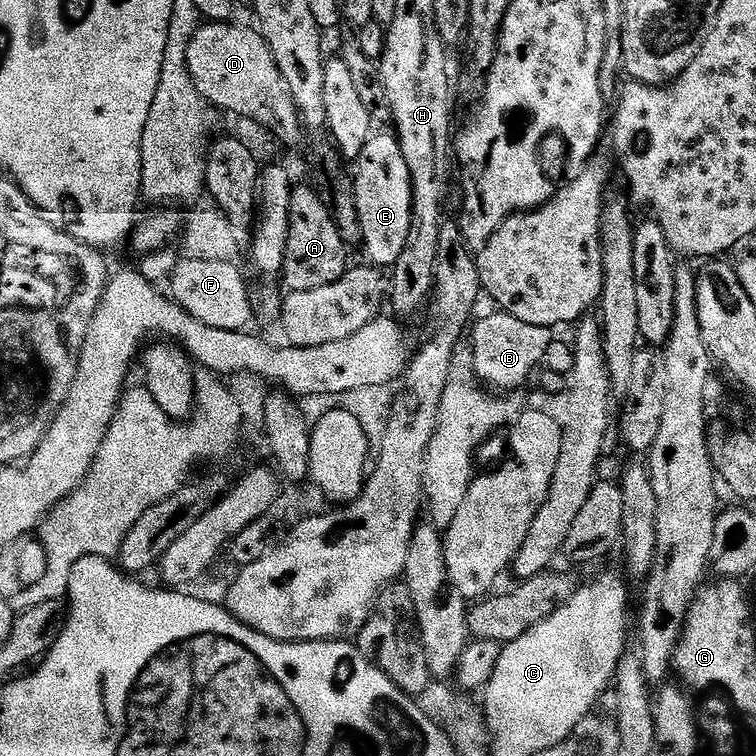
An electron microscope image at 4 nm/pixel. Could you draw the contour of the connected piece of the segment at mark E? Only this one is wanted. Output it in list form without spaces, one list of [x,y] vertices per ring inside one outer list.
[[[395,135],[369,136],[362,154],[354,162],[356,168],[356,205],[358,206],[358,218],[362,226],[362,248],[368,251],[368,256],[373,265],[393,266],[398,262],[402,252],[406,250],[408,239],[412,237],[412,178],[406,164],[406,158],[400,149],[399,139]]]

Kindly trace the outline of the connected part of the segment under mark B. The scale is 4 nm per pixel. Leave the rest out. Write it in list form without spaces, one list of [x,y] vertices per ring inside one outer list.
[[[503,310],[496,312],[473,325],[474,368],[481,383],[490,384],[488,386],[493,389],[510,390],[520,387],[533,371],[533,374],[537,371],[536,366],[545,361],[547,350],[556,336],[553,329],[522,322]]]

